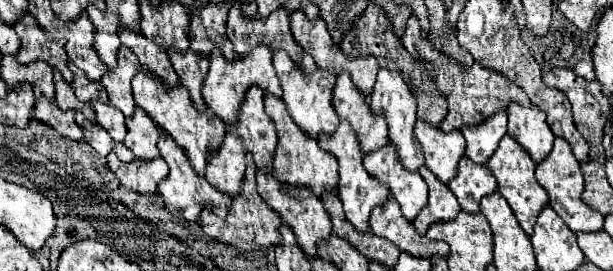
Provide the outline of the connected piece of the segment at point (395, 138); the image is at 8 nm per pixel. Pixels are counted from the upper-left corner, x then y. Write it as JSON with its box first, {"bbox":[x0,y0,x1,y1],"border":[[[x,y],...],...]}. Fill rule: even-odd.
{"bbox":[371,68,425,170],"border":[[[387,68],[379,70],[377,80],[375,80],[375,88],[371,92],[371,110],[383,112],[387,116],[389,140],[397,146],[403,166],[407,166],[407,170],[419,170],[419,166],[425,162],[425,154],[423,154],[423,148],[419,148],[415,134],[413,134],[413,124],[417,118],[417,102],[399,72],[393,72]]]}

